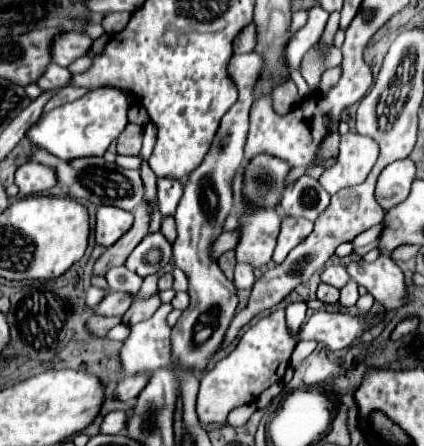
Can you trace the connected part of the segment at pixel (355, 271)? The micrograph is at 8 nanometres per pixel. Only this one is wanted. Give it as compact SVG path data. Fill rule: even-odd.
M381 255L373 263L363 259L351 261L347 271L375 297L375 301L383 303L387 309L395 309L405 303L405 277L389 255Z

